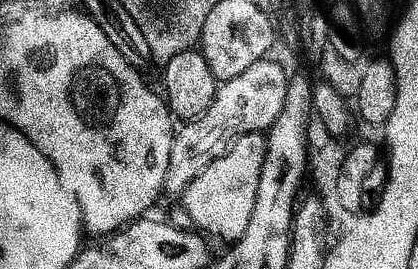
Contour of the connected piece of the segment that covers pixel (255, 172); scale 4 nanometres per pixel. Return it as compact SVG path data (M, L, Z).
M262 133L242 135L235 139L181 196L180 203L186 210L186 219L195 232L201 233L207 240L219 239L228 245L234 245L244 237L257 203L266 146L267 136Z

